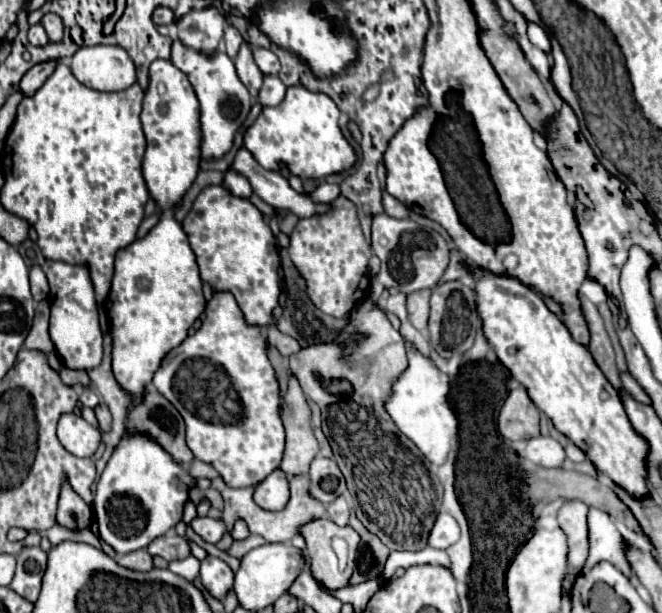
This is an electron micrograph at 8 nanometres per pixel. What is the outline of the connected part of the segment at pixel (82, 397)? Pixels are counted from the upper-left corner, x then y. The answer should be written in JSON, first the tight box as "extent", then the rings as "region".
{"extent":[79,386,99,408],"region":[[[81,386],[79,388],[79,402],[83,406],[89,406],[89,408],[95,408],[99,404],[99,396],[95,394],[95,390],[91,386]]]}

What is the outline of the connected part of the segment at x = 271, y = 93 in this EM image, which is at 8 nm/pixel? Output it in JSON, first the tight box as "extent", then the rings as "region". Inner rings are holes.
{"extent":[257,76,287,106],"region":[[[265,76],[257,98],[259,98],[261,106],[277,106],[285,98],[285,90],[287,88],[279,76]]]}

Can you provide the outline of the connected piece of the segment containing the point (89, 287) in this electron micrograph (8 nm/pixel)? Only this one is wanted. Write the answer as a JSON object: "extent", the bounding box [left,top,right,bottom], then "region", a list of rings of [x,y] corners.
{"extent":[43,260,103,370],"region":[[[47,260],[43,264],[43,272],[47,274],[47,280],[51,286],[49,334],[63,364],[75,370],[89,370],[89,368],[99,366],[103,358],[103,334],[99,328],[99,314],[97,314],[93,284],[89,280],[89,270],[85,266],[73,266],[65,262]]]}

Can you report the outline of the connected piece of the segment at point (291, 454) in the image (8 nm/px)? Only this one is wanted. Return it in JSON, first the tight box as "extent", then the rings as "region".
{"extent":[281,374,319,474],"region":[[[293,374],[289,378],[289,388],[283,396],[283,404],[285,406],[281,406],[281,420],[287,432],[287,444],[281,470],[287,474],[305,474],[311,460],[317,456],[319,444],[311,430],[311,410],[307,406],[299,380]]]}

